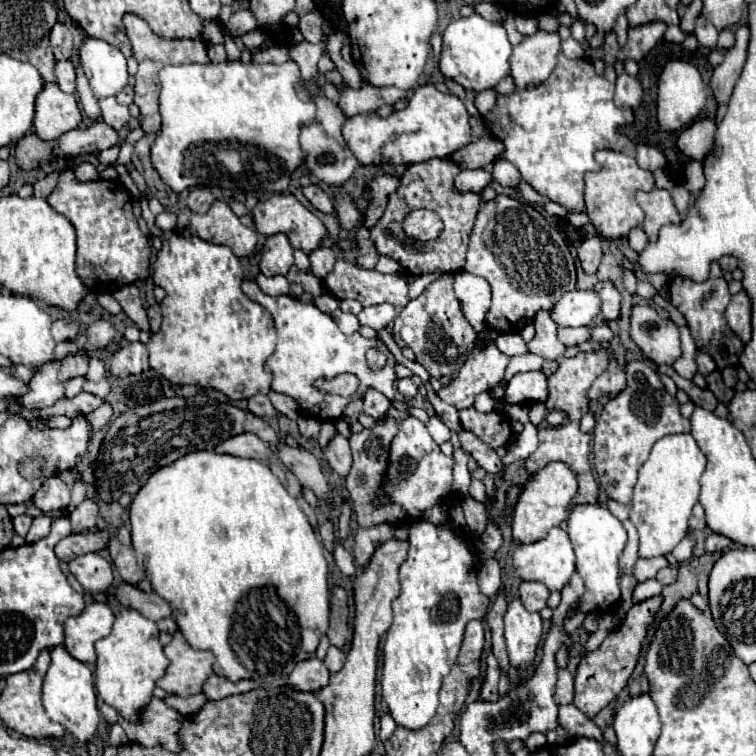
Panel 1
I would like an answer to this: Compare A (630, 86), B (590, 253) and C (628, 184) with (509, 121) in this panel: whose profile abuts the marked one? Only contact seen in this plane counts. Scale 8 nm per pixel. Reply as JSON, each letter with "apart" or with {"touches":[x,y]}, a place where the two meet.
{"A":{"touches":[615,102]},"B":"apart","C":{"touches":[598,168]}}

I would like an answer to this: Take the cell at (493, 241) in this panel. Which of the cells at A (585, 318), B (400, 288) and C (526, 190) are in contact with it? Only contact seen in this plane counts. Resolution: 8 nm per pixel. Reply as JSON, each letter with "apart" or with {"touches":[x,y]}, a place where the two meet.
{"A":{"touches":[560,299]},"B":"apart","C":{"touches":[530,204]}}

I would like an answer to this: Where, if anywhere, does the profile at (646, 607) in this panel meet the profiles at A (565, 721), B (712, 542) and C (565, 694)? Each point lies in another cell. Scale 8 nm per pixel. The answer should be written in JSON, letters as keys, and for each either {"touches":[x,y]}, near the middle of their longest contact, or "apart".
{"A":{"touches":[582,711]},"B":"apart","C":{"touches":[574,689]}}

